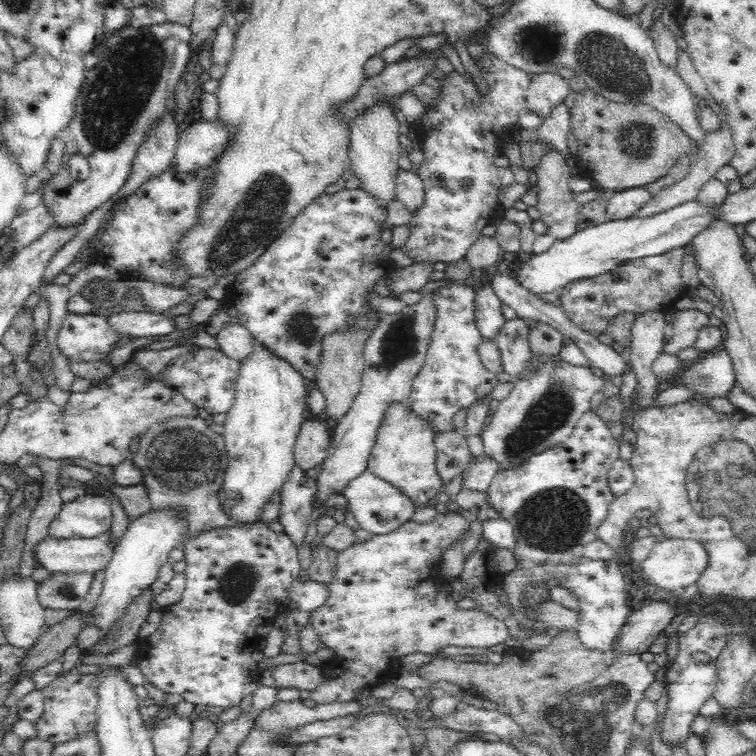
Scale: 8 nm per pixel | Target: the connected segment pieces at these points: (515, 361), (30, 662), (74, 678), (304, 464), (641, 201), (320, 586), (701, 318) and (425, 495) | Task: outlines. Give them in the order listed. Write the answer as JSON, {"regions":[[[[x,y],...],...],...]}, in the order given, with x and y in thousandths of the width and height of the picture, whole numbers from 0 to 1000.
{"regions":[[[[683,419],[671,423],[655,450],[661,468],[667,492],[679,500],[696,488],[701,474],[706,474],[706,464],[701,455],[701,430],[696,422]]],[[[124,803],[114,812],[103,806],[94,810],[82,823],[62,829],[53,845],[26,870],[26,889],[15,898],[16,903],[42,898],[45,889],[71,874],[81,874],[87,860],[102,851],[104,837],[126,823]]],[[[94,886],[82,889],[61,910],[56,910],[58,938],[57,943],[44,955],[48,964],[46,975],[74,985],[108,976],[114,971],[126,971],[132,905],[130,892],[107,893],[107,889]]],[[[421,550],[403,556],[389,587],[390,612],[397,622],[410,622],[425,616],[434,603],[438,581],[430,558]]],[[[853,247],[833,249],[803,259],[803,292],[827,291],[841,284],[862,263]]],[[[409,766],[402,770],[389,769],[381,786],[389,799],[394,800],[397,808],[413,813],[418,804],[431,799],[437,782],[434,774],[427,770]]],[[[921,409],[896,410],[890,427],[892,443],[880,451],[876,467],[894,470],[907,463],[915,464],[926,435],[937,429],[937,421],[935,415]]],[[[538,533],[519,534],[497,574],[485,622],[529,647],[549,672],[577,671],[582,664],[589,664],[589,655],[585,653],[587,636],[577,619],[577,601],[578,593],[570,562],[550,550]]]]}

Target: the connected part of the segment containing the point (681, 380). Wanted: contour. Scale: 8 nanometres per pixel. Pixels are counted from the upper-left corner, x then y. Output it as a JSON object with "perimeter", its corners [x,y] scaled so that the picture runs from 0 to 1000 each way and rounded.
{"perimeter":[[[954,459],[938,466],[933,475],[907,480],[892,508],[907,509],[917,524],[940,529],[946,524],[959,524],[960,517],[974,505],[972,492],[963,464]]]}

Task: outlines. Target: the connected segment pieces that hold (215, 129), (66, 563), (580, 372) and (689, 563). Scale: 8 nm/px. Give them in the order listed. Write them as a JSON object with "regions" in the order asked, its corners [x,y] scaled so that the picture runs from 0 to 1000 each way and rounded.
{"regions":[[[[283,161],[251,164],[235,177],[226,225],[233,229],[262,229],[282,220],[283,209],[302,193],[306,167]]],[[[144,701],[140,706],[132,706],[124,712],[74,713],[65,709],[45,722],[44,733],[49,733],[57,745],[57,750],[67,757],[103,759],[103,757],[127,757],[136,753],[148,735],[148,726],[143,721]]],[[[714,471],[713,475],[713,491],[705,499],[693,499],[685,507],[681,505],[680,513],[672,524],[653,533],[651,556],[636,571],[639,601],[653,607],[660,622],[685,619],[701,603],[714,601],[730,590],[745,586],[751,577],[758,574],[767,552],[783,537],[783,524],[788,521],[791,515],[798,513],[798,503],[792,492],[783,485],[757,484],[745,476],[731,481],[729,472]]],[[[886,712],[869,717],[862,730],[848,743],[849,762],[868,786],[878,786],[876,780],[892,780],[884,786],[896,784],[901,778],[922,770],[937,746],[937,734],[922,714]]]]}

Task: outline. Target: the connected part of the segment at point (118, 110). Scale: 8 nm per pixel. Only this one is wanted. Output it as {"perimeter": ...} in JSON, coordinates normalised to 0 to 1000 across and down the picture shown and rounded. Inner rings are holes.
{"perimeter":[[[217,28],[187,37],[169,34],[156,42],[140,45],[138,56],[120,70],[130,75],[122,91],[112,91],[112,102],[104,126],[99,130],[99,149],[91,164],[94,185],[86,190],[81,225],[69,237],[60,237],[52,251],[62,275],[73,287],[73,298],[106,296],[136,269],[156,257],[175,231],[176,218],[185,196],[193,189],[201,167],[206,167],[222,148],[222,135],[229,132],[235,110],[242,107],[243,94],[253,77],[251,38],[249,34]],[[111,204],[119,214],[122,229],[115,238],[101,239],[90,231],[90,206]]]}

